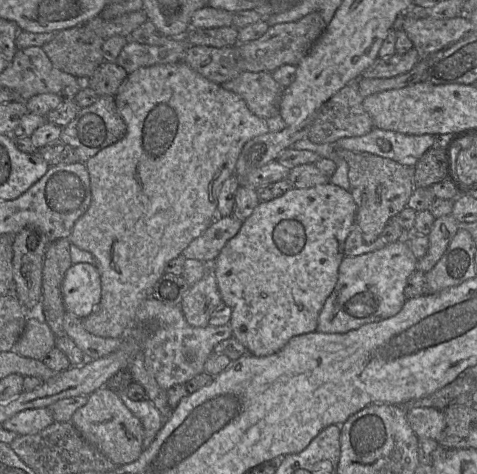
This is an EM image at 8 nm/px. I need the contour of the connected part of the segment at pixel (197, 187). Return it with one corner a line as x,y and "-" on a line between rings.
182,61
138,68
128,74
114,98
119,114
126,123
127,132
120,140
103,148
85,163
90,177
92,199
88,210
75,222
67,238
71,244
90,252
95,258
95,266
101,278
101,300
90,315
82,318
82,325
89,333
103,338
122,338
131,330
139,305
151,296
154,284
165,274
166,264
181,255
191,241
200,236
217,217
221,185
234,175
237,159
245,143
269,132
266,121
253,114
240,96
206,79

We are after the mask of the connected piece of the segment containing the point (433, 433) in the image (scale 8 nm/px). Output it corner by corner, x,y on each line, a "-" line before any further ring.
431,407
408,408
407,420
418,438
437,440
446,427
443,410

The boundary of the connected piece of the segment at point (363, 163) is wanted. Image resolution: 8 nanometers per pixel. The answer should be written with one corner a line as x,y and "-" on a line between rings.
336,148
336,152
348,164
349,192
356,204
355,223
361,230
364,242
371,244
381,235
386,223
407,207
414,191
414,169
370,153
340,148

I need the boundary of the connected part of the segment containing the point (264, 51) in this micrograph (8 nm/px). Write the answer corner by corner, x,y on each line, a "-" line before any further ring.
312,12
293,22
270,26
258,39
238,44
238,66
241,71
270,72
283,65
295,65
308,54
327,24
318,12

